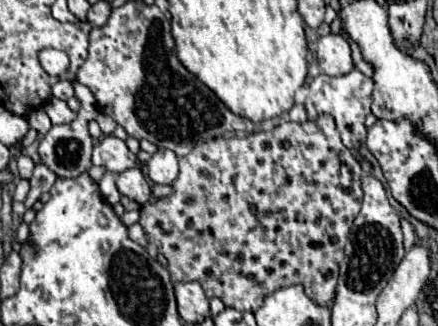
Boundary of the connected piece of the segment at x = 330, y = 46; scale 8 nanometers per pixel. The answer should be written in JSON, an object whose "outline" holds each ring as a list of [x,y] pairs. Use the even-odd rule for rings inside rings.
{"outline":[[[331,33],[331,35],[319,37],[315,55],[319,61],[319,69],[325,75],[333,75],[333,77],[347,75],[355,67],[351,59],[351,47],[347,39],[341,35]]]}

